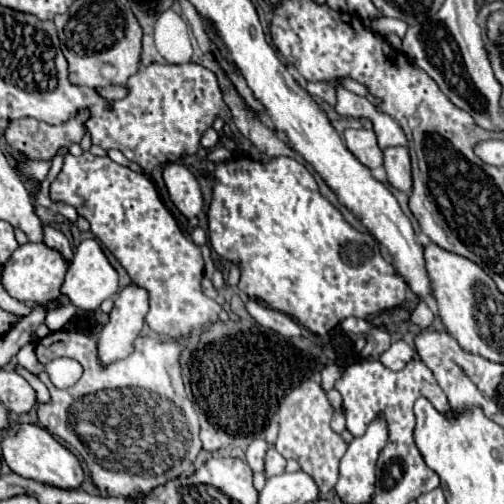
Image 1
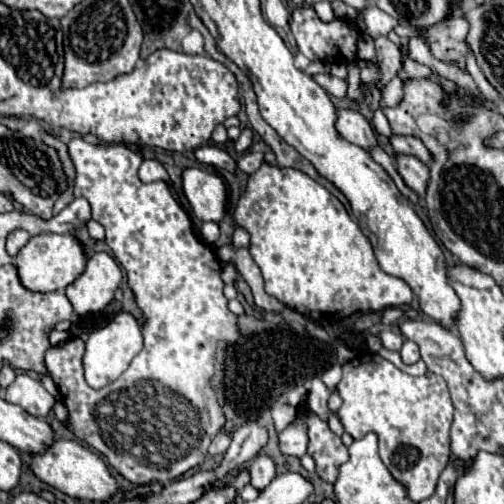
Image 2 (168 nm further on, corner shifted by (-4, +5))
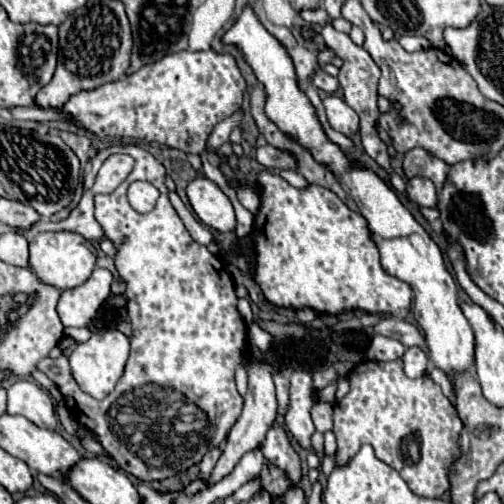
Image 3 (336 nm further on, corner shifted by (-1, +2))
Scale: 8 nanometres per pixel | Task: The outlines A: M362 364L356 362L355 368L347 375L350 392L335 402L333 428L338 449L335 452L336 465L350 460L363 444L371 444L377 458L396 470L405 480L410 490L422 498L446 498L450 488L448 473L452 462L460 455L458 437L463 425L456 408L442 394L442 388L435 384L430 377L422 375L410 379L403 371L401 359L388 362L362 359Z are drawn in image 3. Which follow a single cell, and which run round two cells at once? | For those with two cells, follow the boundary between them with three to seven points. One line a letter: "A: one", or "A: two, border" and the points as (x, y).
A: one

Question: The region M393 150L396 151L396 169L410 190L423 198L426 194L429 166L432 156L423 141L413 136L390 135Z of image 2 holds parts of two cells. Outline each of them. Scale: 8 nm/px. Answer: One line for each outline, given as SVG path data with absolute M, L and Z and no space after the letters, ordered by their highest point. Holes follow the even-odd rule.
M395 134L390 135L390 142L393 150L398 154L411 155L418 157L419 161L424 164L430 164L432 156L427 147L423 145L423 141L413 136L397 136Z
M398 154L396 156L396 169L410 190L423 198L426 194L429 177L429 166L419 161L418 157Z

